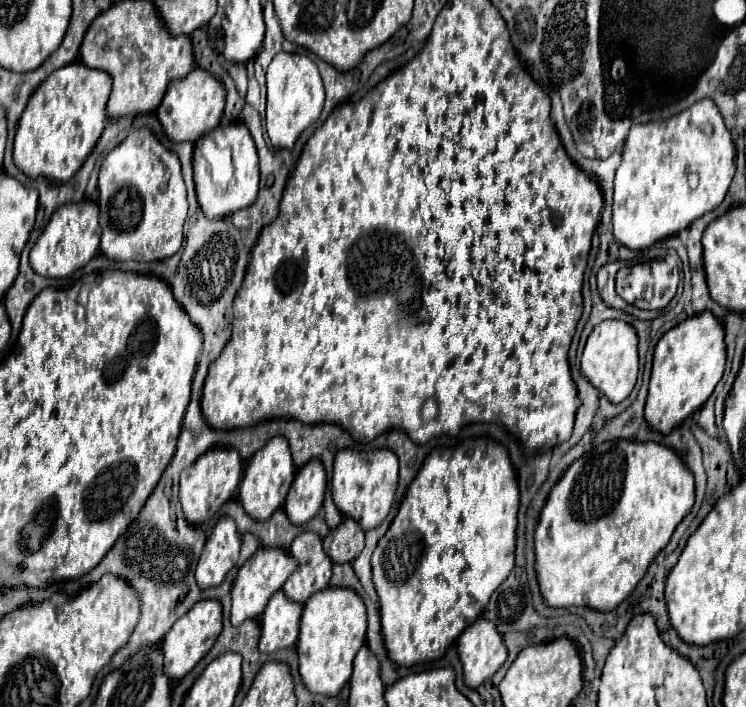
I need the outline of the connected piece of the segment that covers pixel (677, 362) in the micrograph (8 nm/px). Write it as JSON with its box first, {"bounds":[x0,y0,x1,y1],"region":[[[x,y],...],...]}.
{"bounds":[645,311,725,433],"region":[[[703,311],[669,329],[657,343],[645,403],[645,419],[653,429],[669,433],[691,417],[713,393],[725,369],[725,331],[711,311]]]}

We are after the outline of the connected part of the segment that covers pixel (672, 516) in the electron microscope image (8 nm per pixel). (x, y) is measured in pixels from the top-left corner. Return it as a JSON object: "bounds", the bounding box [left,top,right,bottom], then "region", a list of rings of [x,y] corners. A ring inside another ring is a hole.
{"bounds":[535,439,693,611],"region":[[[619,439],[587,451],[553,487],[535,529],[537,579],[543,601],[549,607],[585,605],[597,611],[613,611],[635,589],[655,555],[669,543],[675,527],[691,511],[693,501],[691,471],[665,445]]]}

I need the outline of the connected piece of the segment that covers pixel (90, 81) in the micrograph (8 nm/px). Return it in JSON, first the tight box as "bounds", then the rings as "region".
{"bounds":[13,63,111,183],"region":[[[71,63],[51,73],[29,97],[19,119],[13,159],[29,177],[47,177],[67,183],[93,151],[107,119],[107,99],[111,77],[105,71],[89,69],[83,63]]]}

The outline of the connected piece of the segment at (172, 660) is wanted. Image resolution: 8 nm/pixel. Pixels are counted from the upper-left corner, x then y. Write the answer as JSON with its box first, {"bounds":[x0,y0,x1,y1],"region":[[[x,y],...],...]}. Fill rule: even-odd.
{"bounds":[163,599,221,681],"region":[[[203,599],[195,603],[175,625],[169,629],[169,633],[163,639],[163,655],[165,655],[165,673],[177,681],[183,679],[213,647],[221,633],[221,603],[217,599]]]}

